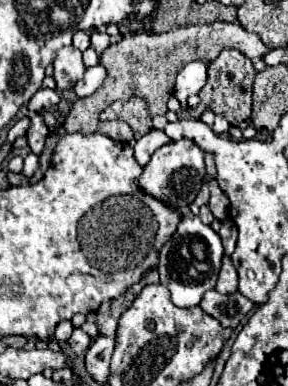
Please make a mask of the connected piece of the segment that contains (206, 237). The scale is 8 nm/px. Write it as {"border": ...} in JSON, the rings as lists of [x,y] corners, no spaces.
{"border":[[[197,215],[183,217],[171,241],[167,241],[159,251],[157,271],[161,277],[161,285],[169,289],[171,301],[177,307],[195,307],[201,303],[205,291],[215,287],[221,269],[221,259],[223,245],[219,235],[209,225],[205,225]]]}

